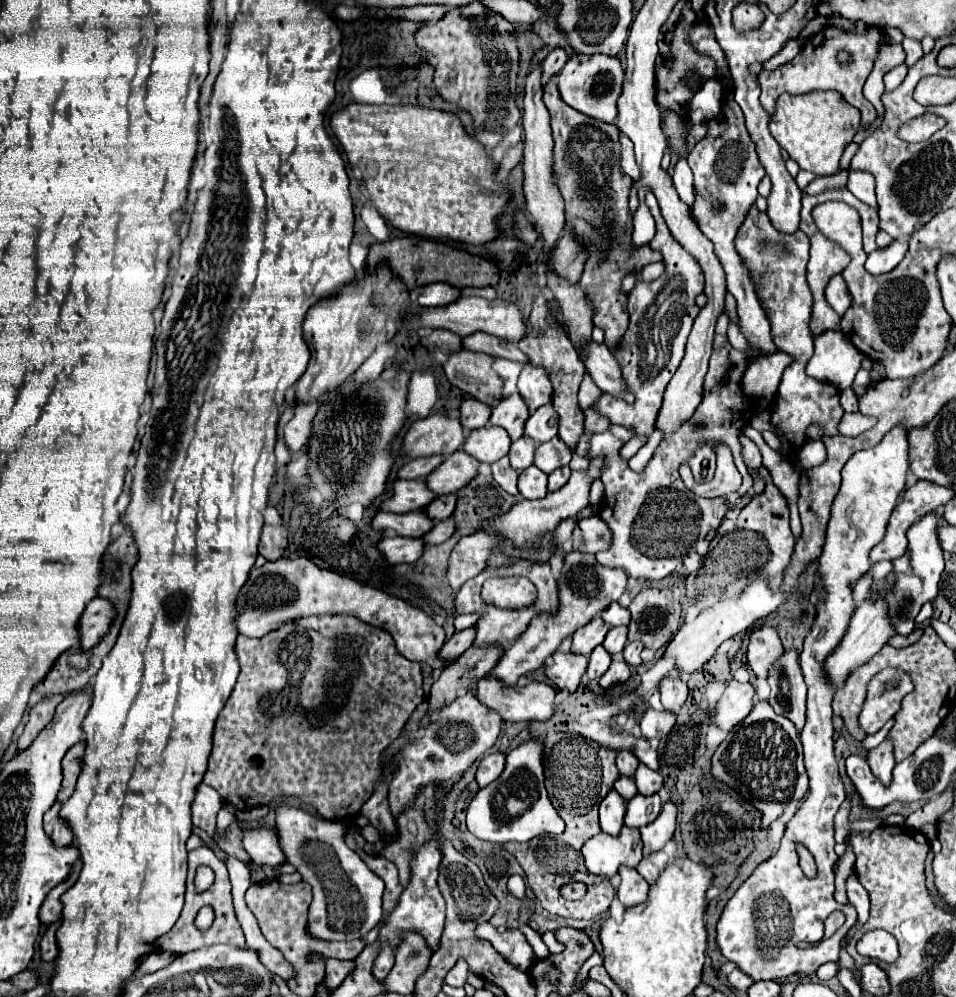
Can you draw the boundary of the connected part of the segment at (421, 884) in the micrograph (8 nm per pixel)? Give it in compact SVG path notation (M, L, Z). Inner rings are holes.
M429 842L429 844L423 844L421 848L415 848L417 852L413 852L413 874L411 874L411 882L409 886L401 892L401 898L399 898L399 906L393 910L393 914L389 916L389 920L385 922L385 926L381 928L379 932L379 940L383 944L383 950L381 954L377 956L375 960L375 966L373 966L373 974L383 980L391 968L393 968L393 962L395 956L393 956L393 950L395 950L395 944L399 942L399 932L401 930L413 930L413 932L419 932L427 944L437 950L439 948L439 938L441 938L441 932L443 932L443 922L446 917L446 903L437 888L437 868L439 868L439 862L441 862L441 850L439 850L439 844L435 842Z

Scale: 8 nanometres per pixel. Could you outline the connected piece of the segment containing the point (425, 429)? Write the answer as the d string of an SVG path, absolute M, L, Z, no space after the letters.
M431 414L423 420L415 420L403 436L401 454L407 458L421 456L451 456L463 444L463 428L459 420L451 420L443 414Z

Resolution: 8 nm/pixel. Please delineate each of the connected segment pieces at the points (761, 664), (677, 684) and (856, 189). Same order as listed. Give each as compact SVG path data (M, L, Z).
M761 626L759 630L755 630L751 634L749 648L747 648L747 660L749 660L749 666L753 668L755 676L767 678L773 660L777 660L777 656L781 656L781 652L783 652L783 644L781 644L775 628Z
M663 678L659 684L659 692L661 692L661 704L669 712L677 712L689 696L689 688L681 678Z
M849 170L847 190L853 196L857 196L861 202L865 202L867 206L877 208L877 202L875 202L875 180L873 180L871 174L859 172L859 170Z

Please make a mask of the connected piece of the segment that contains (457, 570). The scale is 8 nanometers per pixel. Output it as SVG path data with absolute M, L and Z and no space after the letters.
M485 532L463 536L457 542L453 554L449 556L449 568L447 568L447 578L455 592L459 590L461 584L465 584L469 578L477 576L485 568L489 548L497 548L497 538L487 536Z

